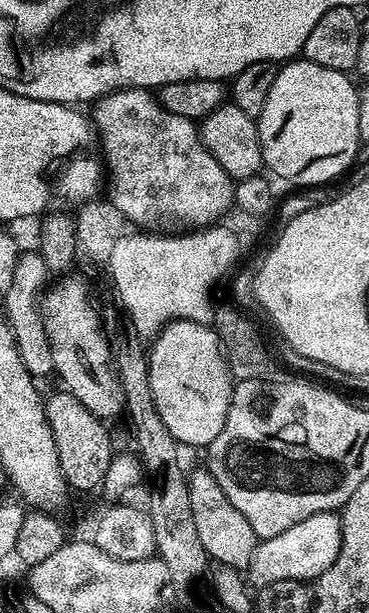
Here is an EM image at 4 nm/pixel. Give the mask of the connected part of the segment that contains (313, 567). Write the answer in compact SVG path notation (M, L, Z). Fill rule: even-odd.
M336 511L311 514L311 518L303 518L303 522L295 522L291 530L283 530L283 534L258 543L247 569L248 583L254 589L260 590L271 586L271 582L280 580L316 581L323 574L323 570L327 570L327 566L335 562L340 549L340 515Z

